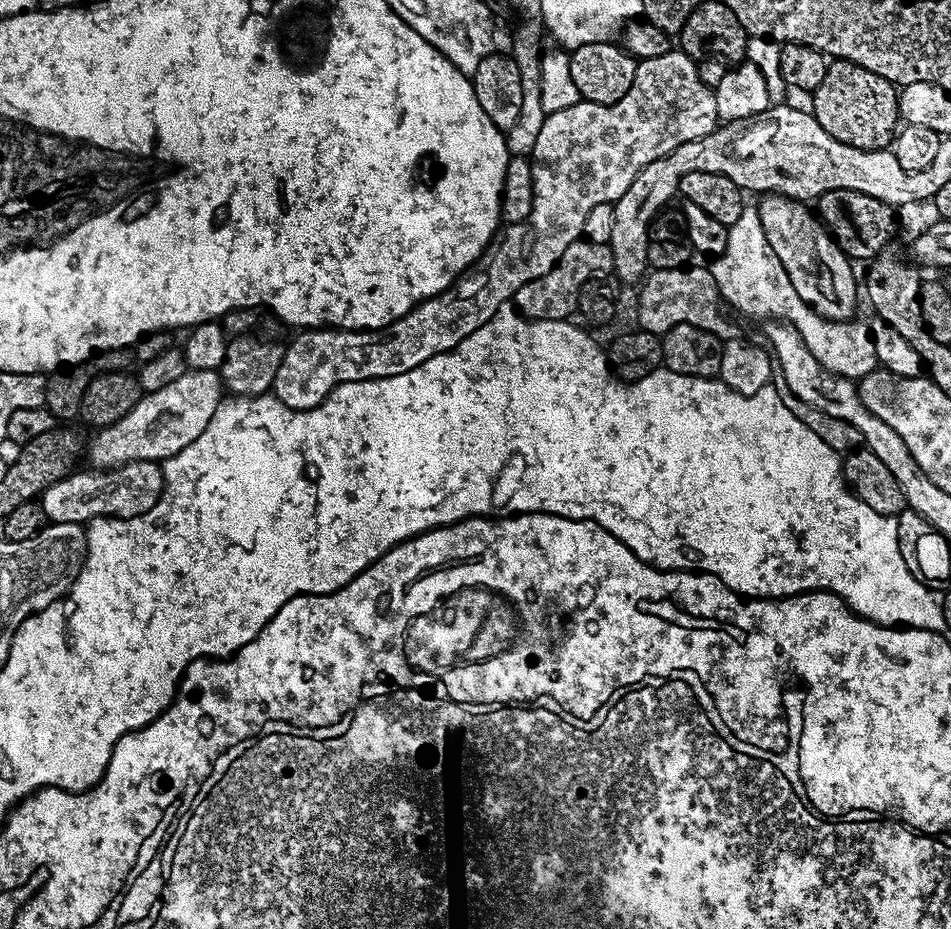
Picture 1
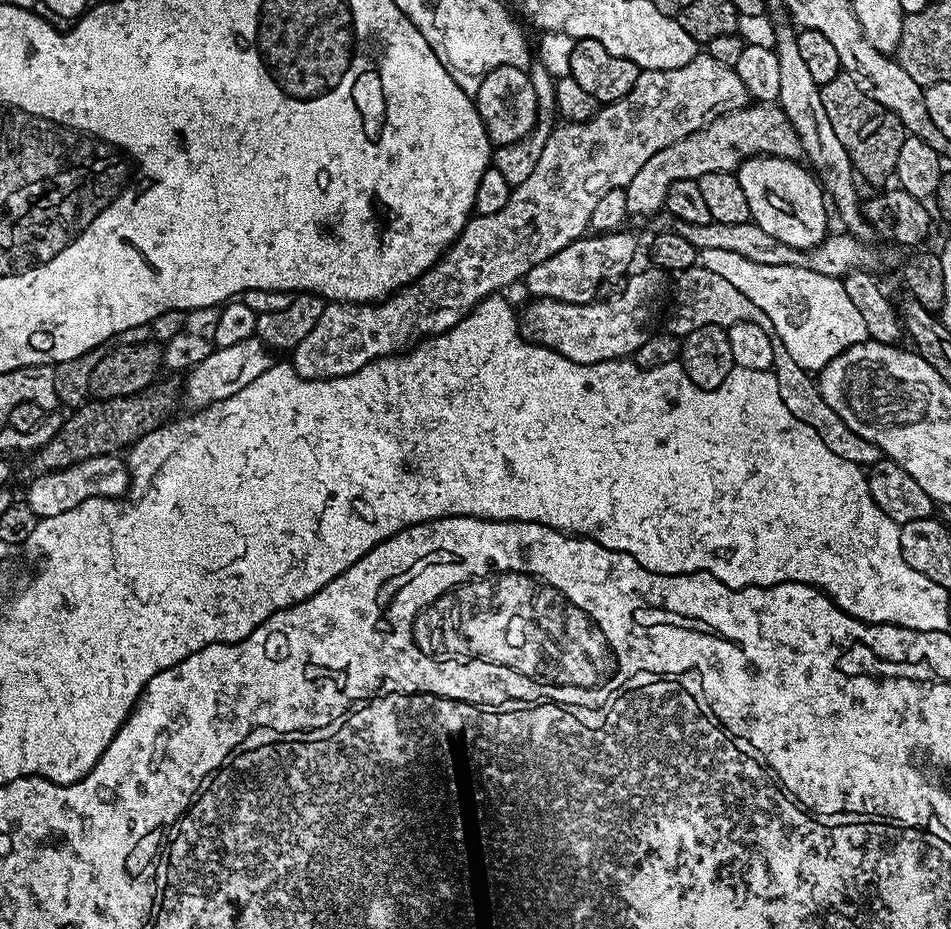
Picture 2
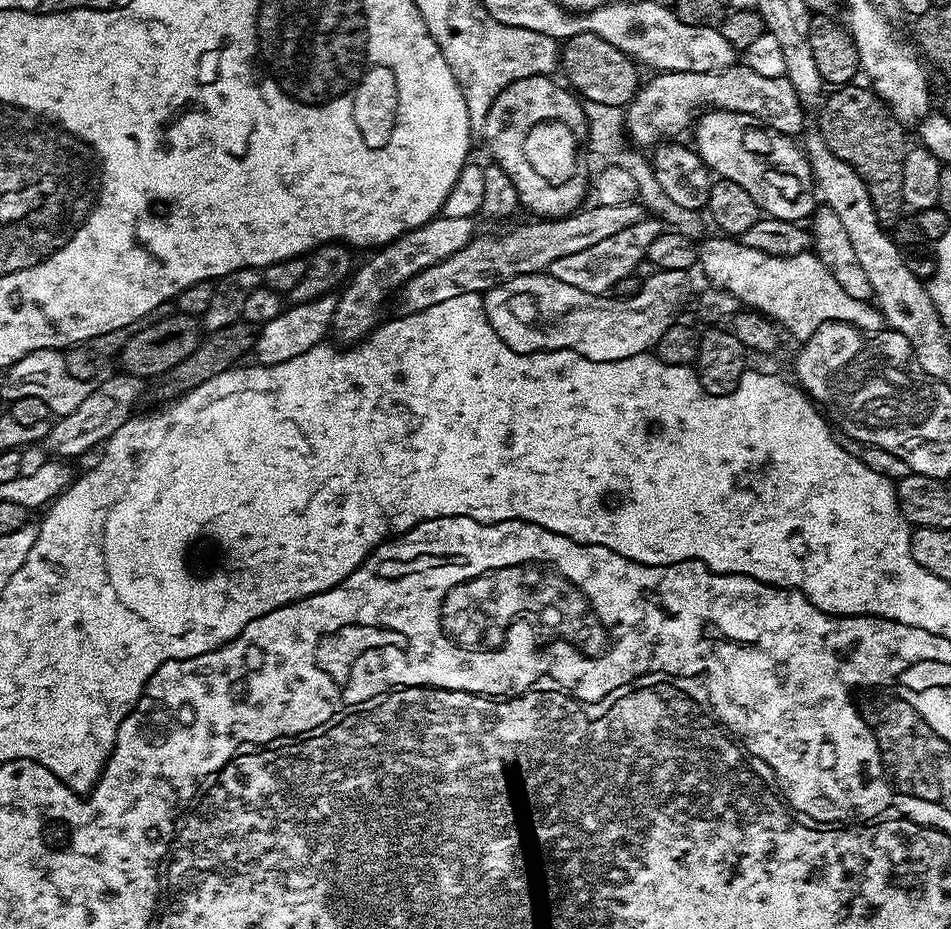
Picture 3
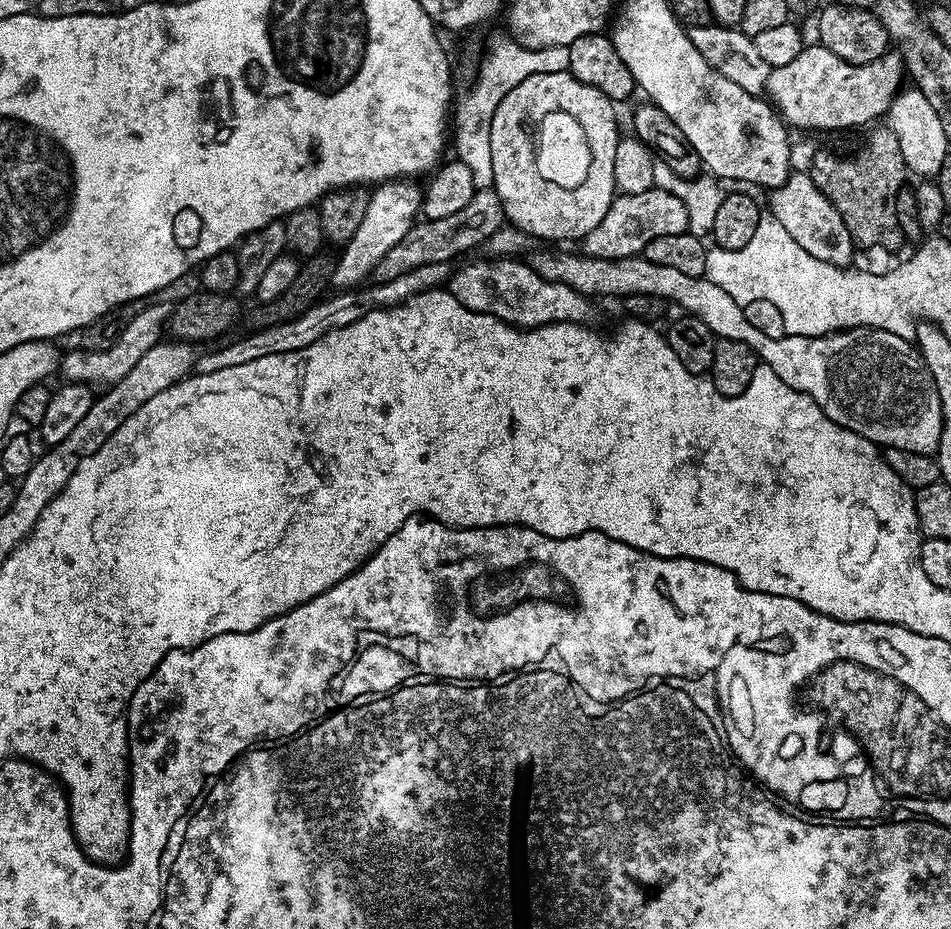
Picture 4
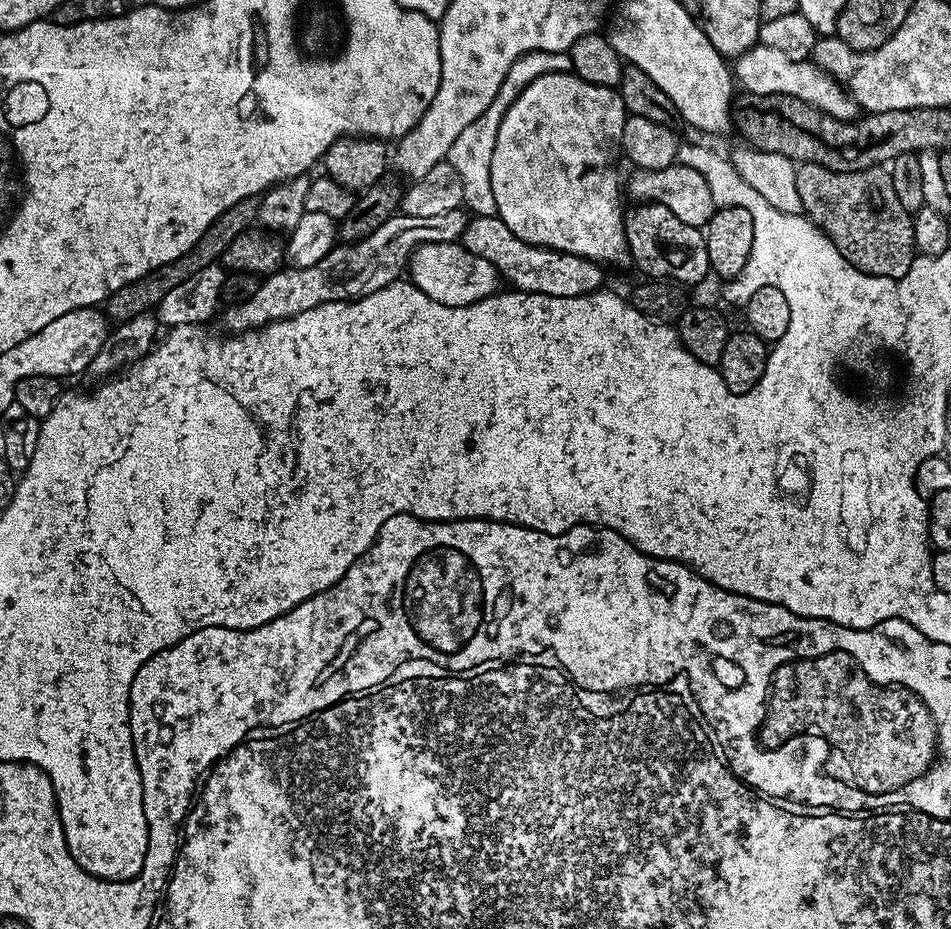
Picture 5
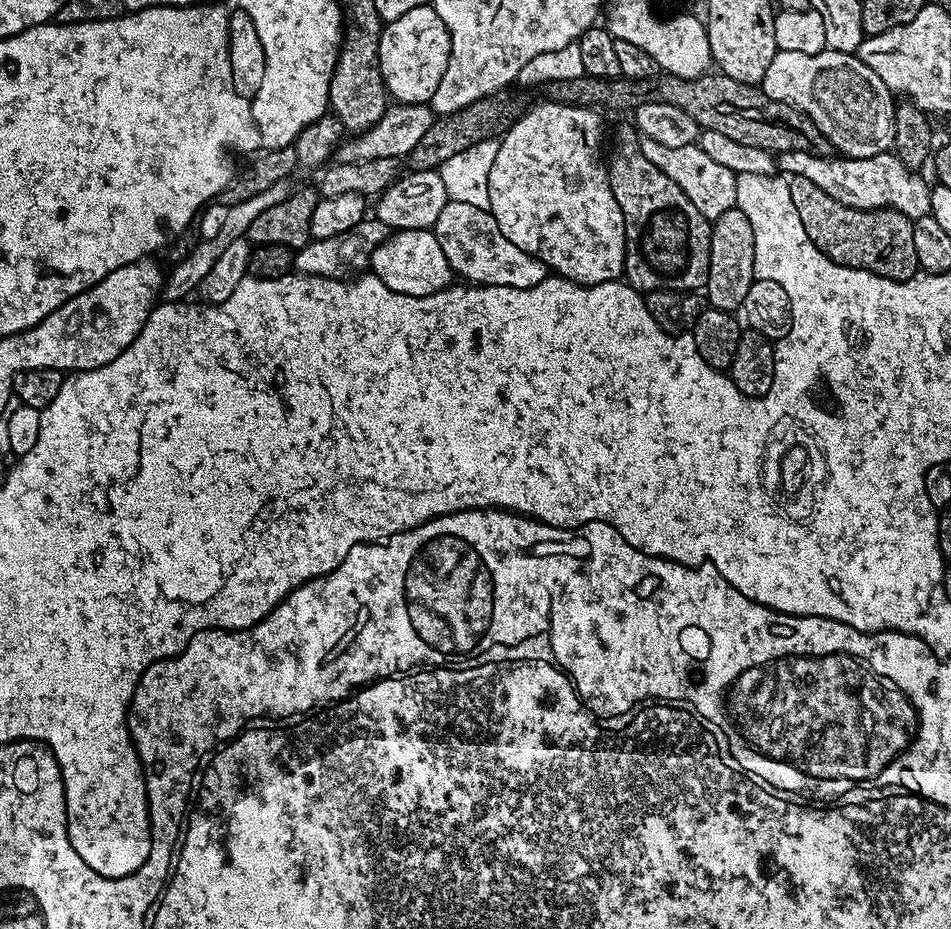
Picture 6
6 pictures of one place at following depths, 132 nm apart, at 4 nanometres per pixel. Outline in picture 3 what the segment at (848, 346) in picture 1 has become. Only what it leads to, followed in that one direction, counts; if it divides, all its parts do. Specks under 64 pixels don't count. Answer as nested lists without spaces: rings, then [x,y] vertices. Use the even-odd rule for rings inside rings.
[[[734,238],[708,240],[698,248],[698,266],[709,285],[733,295],[741,305],[763,312],[781,329],[789,328],[798,340],[808,340],[810,334],[830,321],[853,324],[861,332],[881,331],[886,321],[875,303],[852,298],[827,272],[823,262],[811,251],[793,256],[768,256]]]

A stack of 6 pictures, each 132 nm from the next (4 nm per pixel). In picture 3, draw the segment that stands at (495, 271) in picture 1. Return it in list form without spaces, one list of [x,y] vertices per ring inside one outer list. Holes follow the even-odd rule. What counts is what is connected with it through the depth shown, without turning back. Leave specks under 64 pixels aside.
[[[737,62],[721,72],[661,72],[653,77],[653,80],[645,79],[641,83],[635,98],[626,106],[626,136],[631,143],[633,140],[640,147],[637,149],[648,150],[661,143],[662,138],[679,137],[676,135],[686,131],[687,128],[689,131],[694,117],[705,110],[750,114],[758,118],[761,125],[773,128],[774,131],[784,136],[795,137],[796,132],[805,131],[804,108],[800,105],[803,104],[802,98],[796,93],[794,86],[785,75],[778,78],[766,78],[762,74],[754,74],[754,70],[750,70],[747,64]],[[441,214],[430,222],[404,233],[397,240],[377,247],[369,255],[373,256],[361,268],[359,265],[353,271],[348,283],[343,285],[336,301],[330,329],[331,335],[333,337],[336,335],[341,340],[339,343],[344,346],[359,344],[376,327],[378,323],[376,311],[391,296],[393,299],[394,294],[399,293],[401,286],[410,278],[414,278],[414,274],[426,270],[426,266],[434,266],[439,260],[450,258],[450,254],[462,250],[464,246],[469,244],[474,238],[472,226],[474,226],[472,220],[446,218]]]

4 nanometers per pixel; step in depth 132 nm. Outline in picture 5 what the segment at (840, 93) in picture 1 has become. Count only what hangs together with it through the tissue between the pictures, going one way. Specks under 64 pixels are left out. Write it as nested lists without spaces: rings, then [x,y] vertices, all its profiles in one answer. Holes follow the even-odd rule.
[[[800,164],[796,172],[797,192],[801,199],[803,215],[811,220],[821,232],[835,233],[836,224],[832,221],[832,216],[840,216],[843,212],[848,216],[854,215],[855,212],[860,215],[860,241],[857,244],[841,243],[839,245],[842,258],[846,258],[846,262],[850,262],[858,270],[871,276],[885,276],[896,280],[908,273],[912,261],[918,255],[916,235],[912,225],[913,217],[902,208],[902,203],[898,202],[898,197],[888,182],[882,183],[881,188],[876,188],[880,184],[879,178],[876,177],[878,175],[877,169],[867,168],[859,174],[849,174],[826,170],[826,166],[818,166],[817,164]]]

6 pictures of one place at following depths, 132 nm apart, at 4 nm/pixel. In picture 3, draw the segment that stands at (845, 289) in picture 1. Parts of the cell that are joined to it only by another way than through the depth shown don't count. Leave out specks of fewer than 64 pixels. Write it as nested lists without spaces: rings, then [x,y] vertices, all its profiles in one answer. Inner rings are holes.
[[[705,111],[695,121],[694,132],[695,128],[694,147],[700,157],[704,159],[704,165],[719,179],[738,182],[738,186],[742,186],[742,190],[747,190],[750,198],[754,198],[761,213],[767,214],[774,220],[804,222],[816,211],[818,192],[812,179],[812,167],[808,165],[808,158],[803,147],[793,137],[784,136],[782,133],[774,131],[773,128],[761,126],[758,118],[742,112]]]

